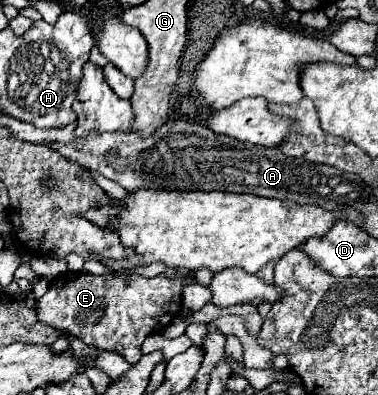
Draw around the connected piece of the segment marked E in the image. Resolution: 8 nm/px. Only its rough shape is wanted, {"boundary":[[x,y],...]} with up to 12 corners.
{"boundary":[[55,277],[37,321],[135,365],[181,277]]}

